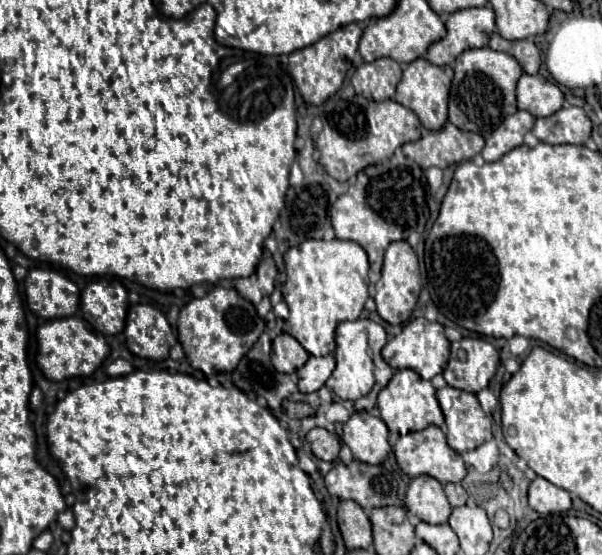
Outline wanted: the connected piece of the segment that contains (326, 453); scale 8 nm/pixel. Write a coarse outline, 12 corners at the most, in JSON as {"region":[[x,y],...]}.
{"region":[[311,429],[307,443],[317,459],[337,461],[341,441],[327,429]]}

